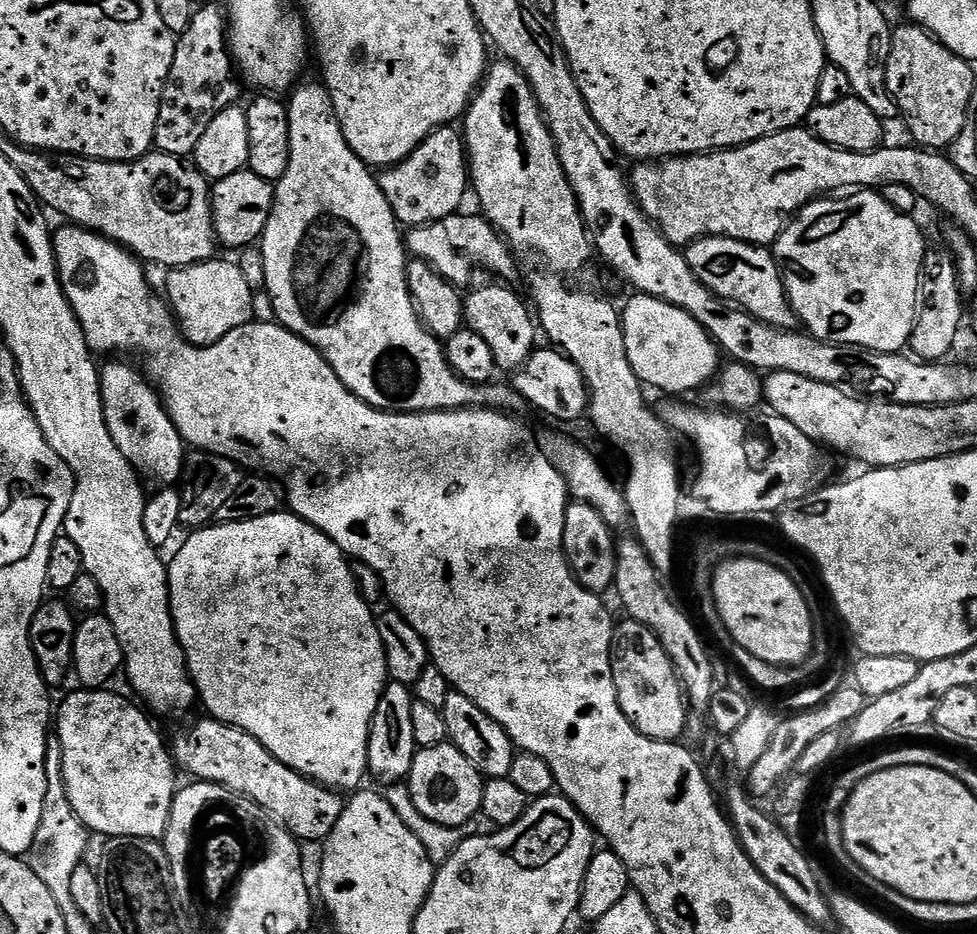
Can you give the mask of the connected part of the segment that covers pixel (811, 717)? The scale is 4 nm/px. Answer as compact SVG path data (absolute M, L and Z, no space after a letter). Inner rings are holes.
M855 686L851 688L837 689L837 693L822 707L810 712L796 714L786 720L781 719L775 728L774 737L771 738L765 753L752 768L747 771L748 784L747 791L758 800L770 795L771 797L783 783L783 780L797 767L806 748L818 736L824 733L837 731L840 725L851 723L854 717L859 715L865 708L866 697L857 690Z

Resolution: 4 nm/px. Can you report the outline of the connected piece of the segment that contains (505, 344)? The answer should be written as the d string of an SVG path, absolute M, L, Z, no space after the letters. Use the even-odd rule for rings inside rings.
M492 282L496 284L486 284L476 289L471 295L467 295L465 299L465 323L467 327L475 330L476 333L481 334L490 345L490 350L494 353L494 360L497 369L501 372L508 372L508 374L515 373L517 368L525 363L531 356L535 349L536 332L538 336L538 328L533 318L531 309L526 308L525 304L520 300L519 296L510 288L509 285Z

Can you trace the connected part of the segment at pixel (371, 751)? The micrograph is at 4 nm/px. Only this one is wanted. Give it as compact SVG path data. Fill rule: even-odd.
M389 682L384 686L384 692L378 698L378 706L374 710L374 718L370 722L370 734L368 735L368 770L367 775L372 776L381 786L398 784L407 781L410 770L414 766L414 758L417 754L416 739L414 738L414 721L412 716L412 689L406 684Z

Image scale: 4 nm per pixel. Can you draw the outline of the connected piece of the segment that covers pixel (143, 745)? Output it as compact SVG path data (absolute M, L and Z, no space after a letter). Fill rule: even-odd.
M79 690L72 692L61 704L54 716L54 733L61 740L61 774L64 776L66 796L69 798L70 806L74 814L84 823L89 833L100 835L100 838L109 834L131 834L134 838L146 838L147 840L160 840L168 828L168 819L172 809L172 798L177 791L178 783L172 777L174 773L174 761L171 751L166 750L166 740L156 736L156 728L148 721L149 713L140 712L139 703L131 704L124 696L115 696L109 690Z

